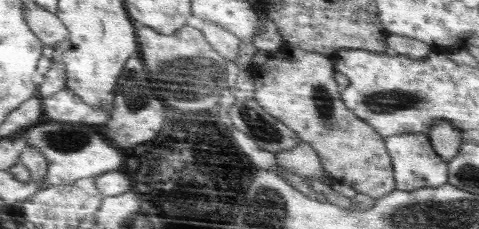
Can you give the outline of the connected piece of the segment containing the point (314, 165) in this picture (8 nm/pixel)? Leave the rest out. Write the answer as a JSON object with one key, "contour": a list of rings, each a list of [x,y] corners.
{"contour":[[[301,140],[299,147],[275,154],[279,168],[301,177],[324,179],[324,169],[316,150]]]}

